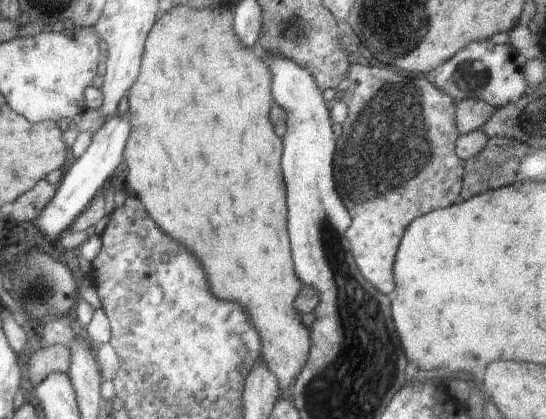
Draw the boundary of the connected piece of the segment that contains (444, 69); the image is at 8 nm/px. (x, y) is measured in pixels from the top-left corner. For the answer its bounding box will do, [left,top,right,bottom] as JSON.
[431,40,528,109]

